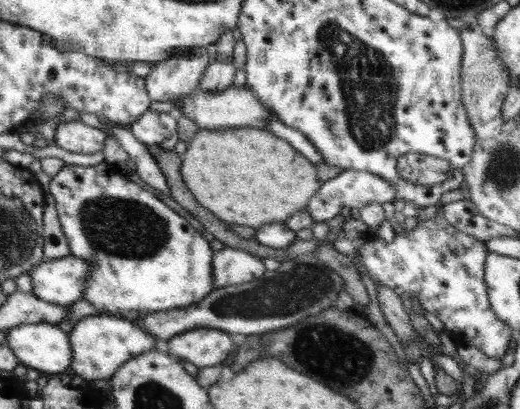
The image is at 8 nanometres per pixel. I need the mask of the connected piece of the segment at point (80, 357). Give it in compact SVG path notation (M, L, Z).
M118 315L84 316L76 322L69 332L73 358L68 373L80 376L86 382L110 378L129 359L152 350L156 340L158 340L157 337L150 335L148 331L144 331L137 323Z

